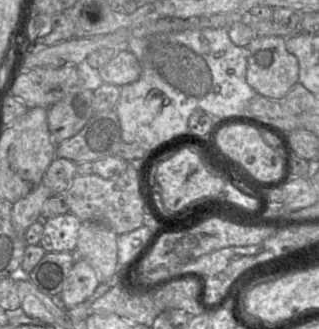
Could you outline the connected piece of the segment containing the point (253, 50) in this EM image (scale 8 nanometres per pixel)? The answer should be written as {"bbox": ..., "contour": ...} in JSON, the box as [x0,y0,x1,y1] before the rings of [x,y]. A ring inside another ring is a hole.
{"bbox":[246,36,298,101],"contour":[[[279,36],[254,37],[246,47],[248,49],[246,73],[248,85],[257,94],[276,101],[281,100],[298,82],[298,60],[286,50],[285,39]]]}

